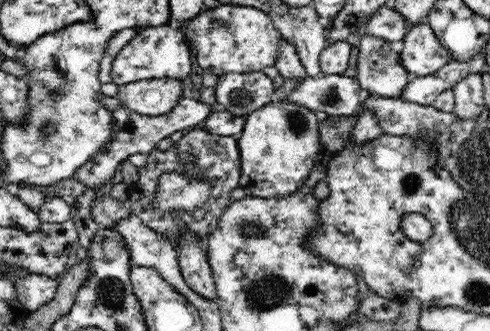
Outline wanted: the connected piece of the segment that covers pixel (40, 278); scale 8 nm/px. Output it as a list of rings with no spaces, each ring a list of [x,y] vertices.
[[[29,273],[16,281],[16,297],[19,308],[35,312],[52,301],[56,295],[58,279],[40,273]]]

